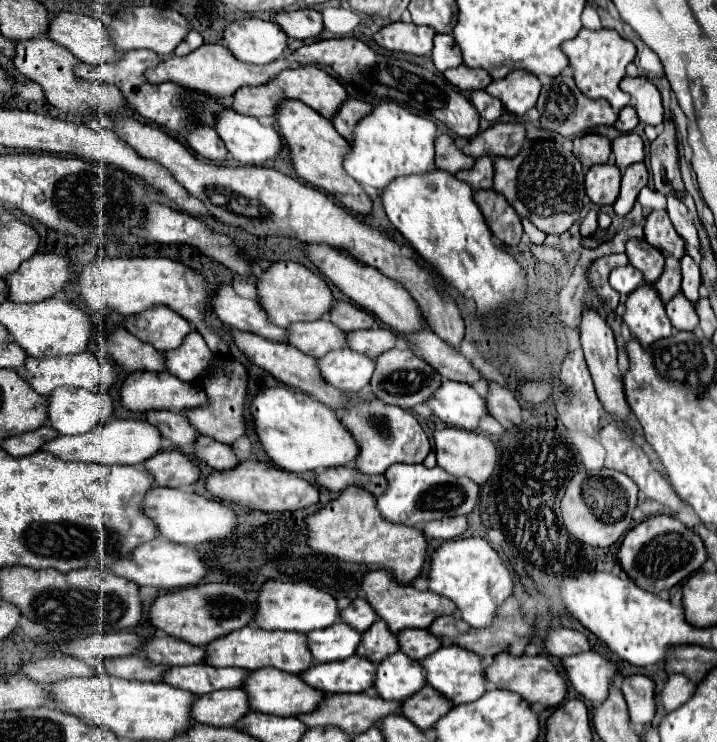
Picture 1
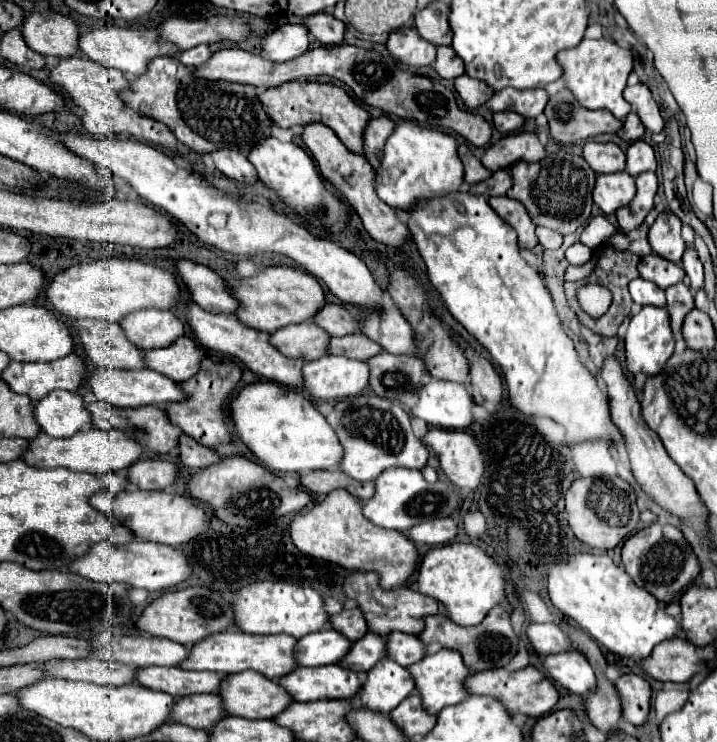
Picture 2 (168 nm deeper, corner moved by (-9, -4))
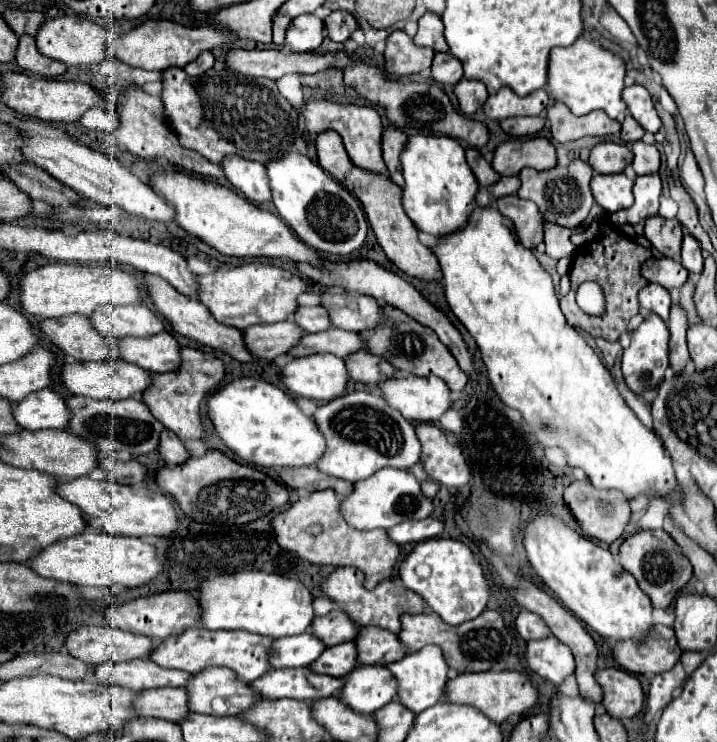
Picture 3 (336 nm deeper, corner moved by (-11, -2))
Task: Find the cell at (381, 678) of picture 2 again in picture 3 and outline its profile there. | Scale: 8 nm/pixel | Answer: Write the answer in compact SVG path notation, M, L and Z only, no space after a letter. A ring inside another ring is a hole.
M356 666L338 698L358 714L374 714L396 696L396 680L384 666Z

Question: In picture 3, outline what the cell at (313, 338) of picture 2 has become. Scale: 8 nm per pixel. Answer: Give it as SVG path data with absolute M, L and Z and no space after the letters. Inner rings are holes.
M292 320L276 322L272 326L250 326L248 330L242 330L242 340L248 352L258 360L268 362L296 346L300 336L302 330Z

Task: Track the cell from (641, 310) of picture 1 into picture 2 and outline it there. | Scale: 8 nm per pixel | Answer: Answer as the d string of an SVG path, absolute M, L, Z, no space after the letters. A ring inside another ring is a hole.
M646 306L638 314L634 314L630 318L630 326L628 326L624 342L626 342L626 364L632 374L636 374L636 372L646 372L646 374L662 372L666 360L674 352L674 338L672 338L670 316L668 316L666 308Z

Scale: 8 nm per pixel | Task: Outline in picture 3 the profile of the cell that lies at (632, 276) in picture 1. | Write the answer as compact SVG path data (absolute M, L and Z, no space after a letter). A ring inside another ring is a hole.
M648 284L640 290L639 313L646 318L650 313L658 314L662 320L668 320L670 312L670 292L662 286Z

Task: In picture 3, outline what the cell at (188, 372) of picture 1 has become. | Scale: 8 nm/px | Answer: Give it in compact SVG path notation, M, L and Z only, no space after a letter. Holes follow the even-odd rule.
M170 332L152 338L124 338L116 346L122 360L148 372L172 372L180 366L180 344Z

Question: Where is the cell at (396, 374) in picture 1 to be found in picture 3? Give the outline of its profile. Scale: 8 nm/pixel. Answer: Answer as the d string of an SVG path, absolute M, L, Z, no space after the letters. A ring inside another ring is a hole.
M364 350L350 354L344 362L348 366L348 376L354 382L362 382L362 384L378 384L396 374L396 368L388 360L368 354Z

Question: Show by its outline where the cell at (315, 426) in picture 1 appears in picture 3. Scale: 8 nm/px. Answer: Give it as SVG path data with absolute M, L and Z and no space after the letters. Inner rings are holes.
M236 378L228 382L208 398L206 412L218 438L238 458L254 466L310 466L316 464L326 450L324 436L316 428L316 422L302 414L284 390L266 380Z

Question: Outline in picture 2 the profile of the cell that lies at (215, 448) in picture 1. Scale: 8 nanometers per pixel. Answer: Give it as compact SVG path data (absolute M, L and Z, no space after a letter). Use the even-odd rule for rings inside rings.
M184 434L180 438L180 460L186 468L198 470L198 468L208 468L210 464L218 464L220 454L212 448L206 448L204 444L200 446L198 442L194 442L194 438Z

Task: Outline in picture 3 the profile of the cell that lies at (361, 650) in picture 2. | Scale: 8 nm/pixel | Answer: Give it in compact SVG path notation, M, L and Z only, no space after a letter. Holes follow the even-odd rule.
M344 642L332 648L326 648L312 666L308 666L316 674L332 674L336 678L346 678L356 668L356 646L354 642Z

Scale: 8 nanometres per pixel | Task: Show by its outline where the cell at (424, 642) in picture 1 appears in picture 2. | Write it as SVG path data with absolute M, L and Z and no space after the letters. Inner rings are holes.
M392 632L390 636L386 636L386 644L388 644L388 658L396 660L402 666L416 664L420 658L426 656L426 646L414 634Z

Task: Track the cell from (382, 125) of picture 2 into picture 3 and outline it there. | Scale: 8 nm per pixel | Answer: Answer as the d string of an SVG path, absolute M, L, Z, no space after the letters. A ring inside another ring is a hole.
M388 126L384 130L384 136L382 136L382 152L384 152L384 162L390 170L390 180L394 184L398 184L400 188L404 186L404 178L400 174L400 150L404 150L408 142L408 136L402 134L400 130Z

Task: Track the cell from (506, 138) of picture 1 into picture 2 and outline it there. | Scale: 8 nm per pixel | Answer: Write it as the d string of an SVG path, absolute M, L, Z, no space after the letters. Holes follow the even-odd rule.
M518 132L518 134L508 134L496 146L492 146L484 154L482 164L488 170L496 172L496 170L504 170L504 168L514 166L520 160L538 162L544 156L546 156L546 150L534 132Z

